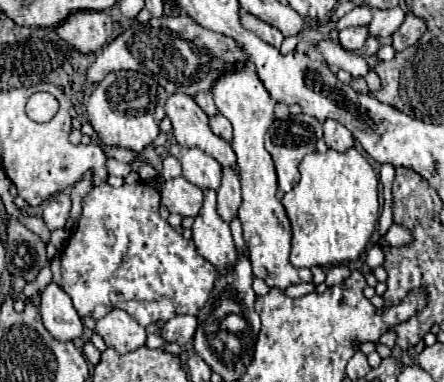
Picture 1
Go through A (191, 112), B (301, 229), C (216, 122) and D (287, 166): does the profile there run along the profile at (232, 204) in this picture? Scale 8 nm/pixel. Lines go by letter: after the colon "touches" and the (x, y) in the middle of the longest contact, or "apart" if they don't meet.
A: touches (230, 166)
B: apart
C: apart
D: apart

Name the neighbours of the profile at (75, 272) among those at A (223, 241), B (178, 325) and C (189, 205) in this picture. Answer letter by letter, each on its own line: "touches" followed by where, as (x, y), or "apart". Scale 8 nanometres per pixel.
A: touches (203, 256)
B: touches (180, 315)
C: touches (159, 196)

